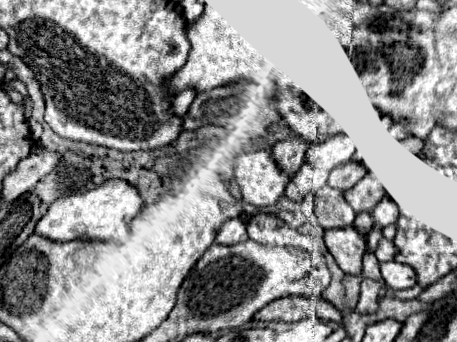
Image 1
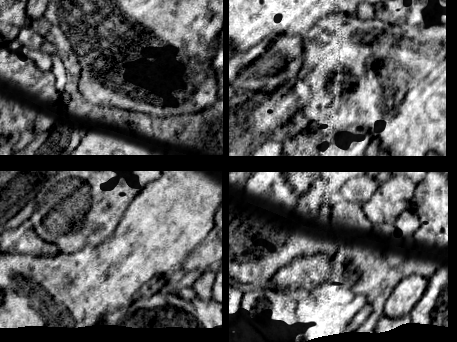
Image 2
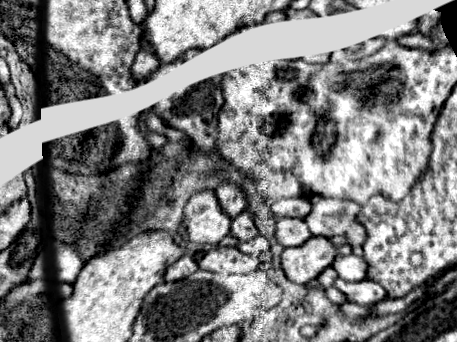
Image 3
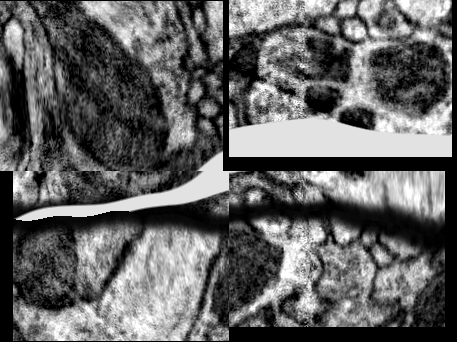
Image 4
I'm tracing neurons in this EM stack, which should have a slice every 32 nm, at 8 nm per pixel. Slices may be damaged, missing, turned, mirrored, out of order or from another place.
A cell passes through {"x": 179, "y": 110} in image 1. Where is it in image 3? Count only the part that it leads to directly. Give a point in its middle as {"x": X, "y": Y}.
{"x": 147, "y": 64}

